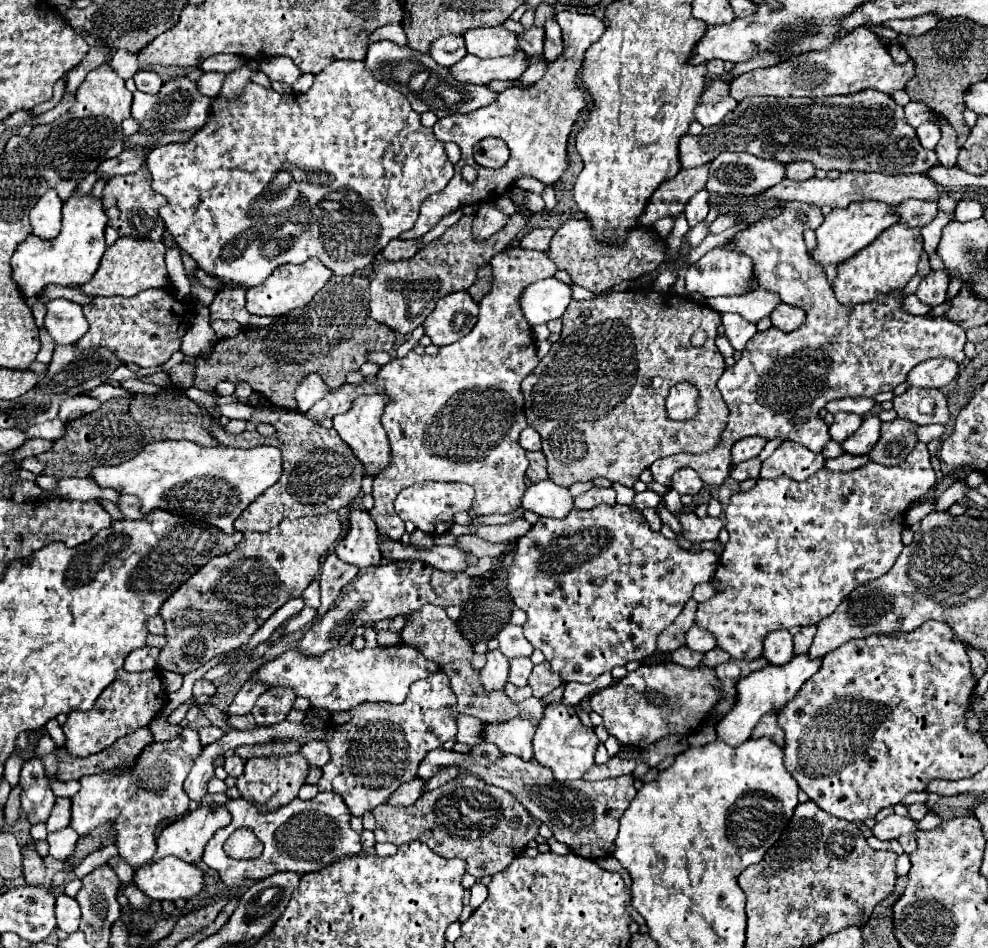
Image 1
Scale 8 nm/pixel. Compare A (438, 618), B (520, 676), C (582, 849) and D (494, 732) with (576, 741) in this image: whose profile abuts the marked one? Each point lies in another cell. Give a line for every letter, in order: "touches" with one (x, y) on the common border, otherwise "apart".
A: touches (542, 717)
B: apart
C: touches (553, 774)
D: touches (532, 743)

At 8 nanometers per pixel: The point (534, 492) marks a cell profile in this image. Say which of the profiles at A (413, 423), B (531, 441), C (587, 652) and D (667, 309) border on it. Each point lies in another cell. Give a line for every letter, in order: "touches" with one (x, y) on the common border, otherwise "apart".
A: touches (522, 495)
B: apart
C: touches (556, 517)
D: touches (557, 483)

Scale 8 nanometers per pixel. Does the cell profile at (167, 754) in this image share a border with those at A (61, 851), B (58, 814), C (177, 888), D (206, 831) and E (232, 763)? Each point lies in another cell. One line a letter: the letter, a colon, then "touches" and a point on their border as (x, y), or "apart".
A: touches (74, 830)
B: touches (71, 812)
C: touches (143, 865)
D: touches (156, 849)
E: apart

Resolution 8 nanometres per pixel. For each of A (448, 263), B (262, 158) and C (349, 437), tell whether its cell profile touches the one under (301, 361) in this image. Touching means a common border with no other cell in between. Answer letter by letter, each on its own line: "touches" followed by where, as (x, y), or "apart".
A: touches (382, 323)
B: touches (340, 275)
C: apart

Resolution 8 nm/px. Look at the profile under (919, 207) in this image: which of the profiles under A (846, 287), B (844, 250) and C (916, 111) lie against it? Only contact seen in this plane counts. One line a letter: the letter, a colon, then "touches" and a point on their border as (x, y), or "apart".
A: touches (910, 225)
B: touches (895, 213)
C: apart

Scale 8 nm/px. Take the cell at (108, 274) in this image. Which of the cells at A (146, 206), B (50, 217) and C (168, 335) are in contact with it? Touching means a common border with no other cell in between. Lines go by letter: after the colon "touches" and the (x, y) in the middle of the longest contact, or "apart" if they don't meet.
A: touches (141, 239)
B: apart
C: touches (134, 295)

